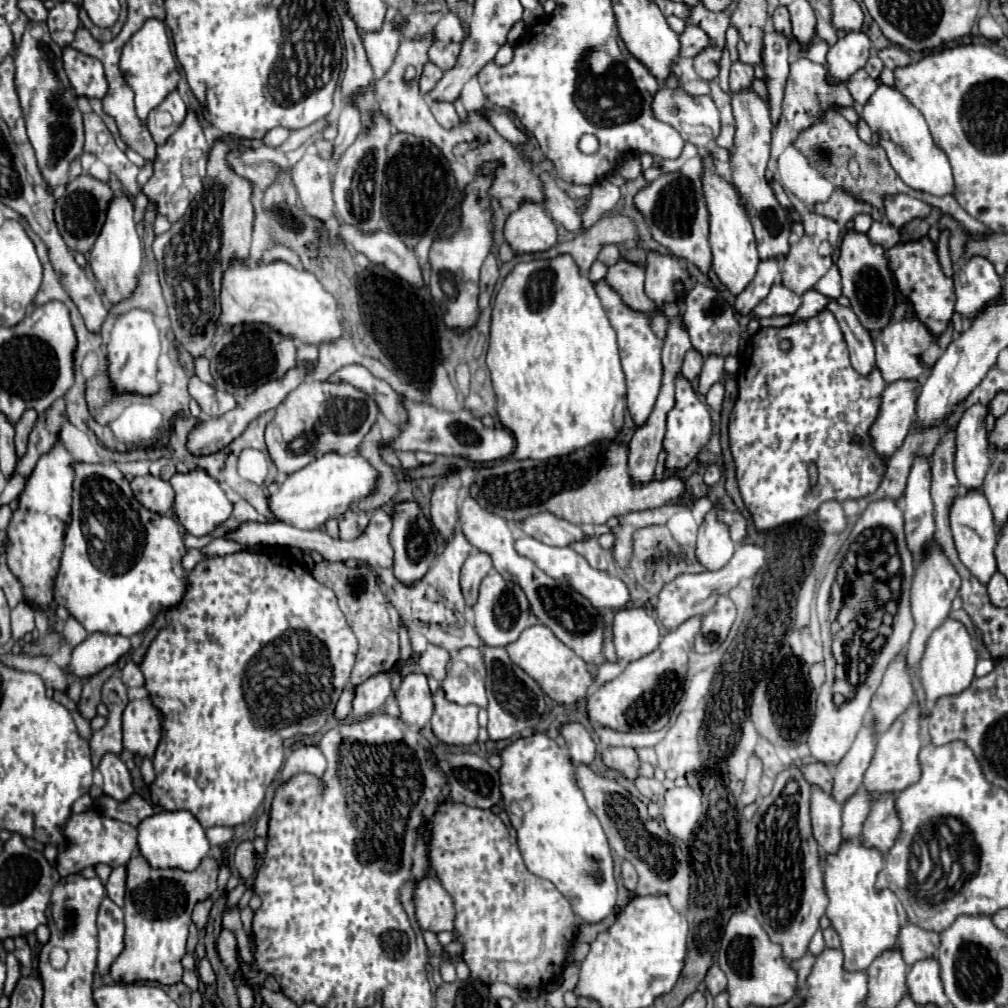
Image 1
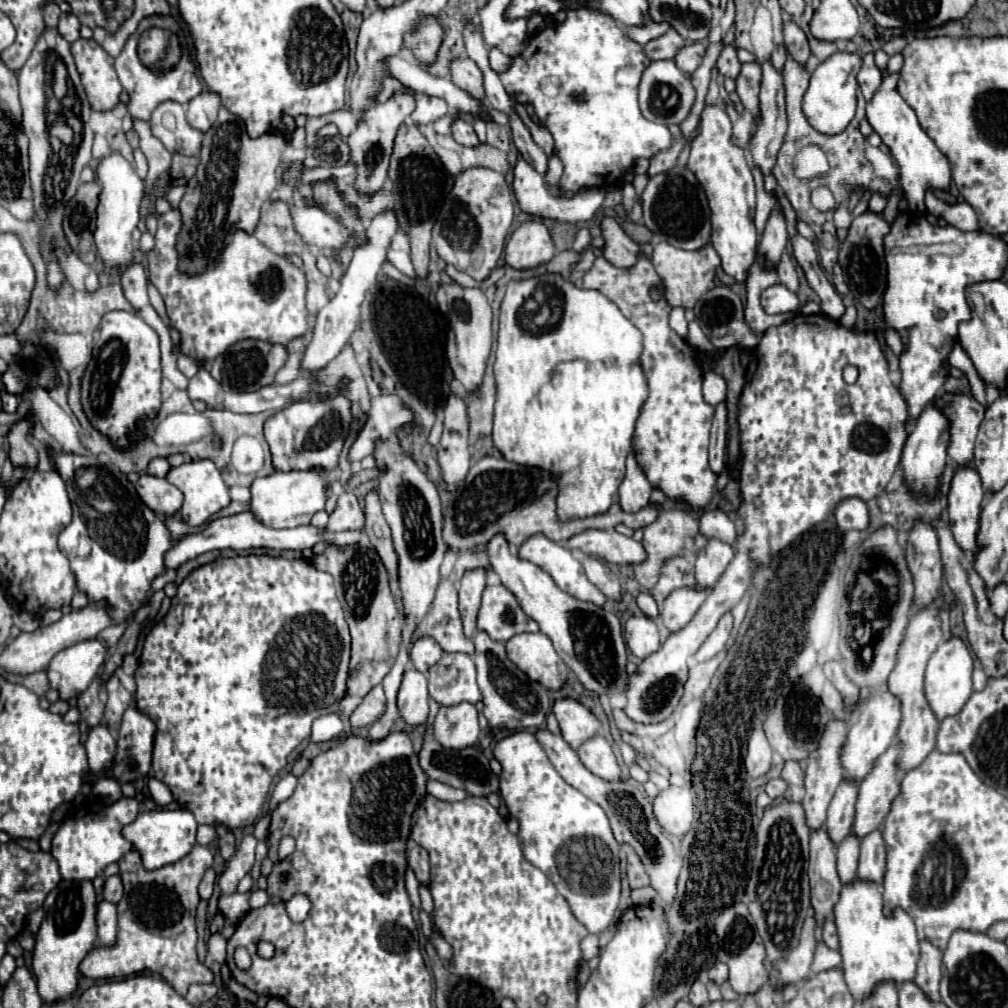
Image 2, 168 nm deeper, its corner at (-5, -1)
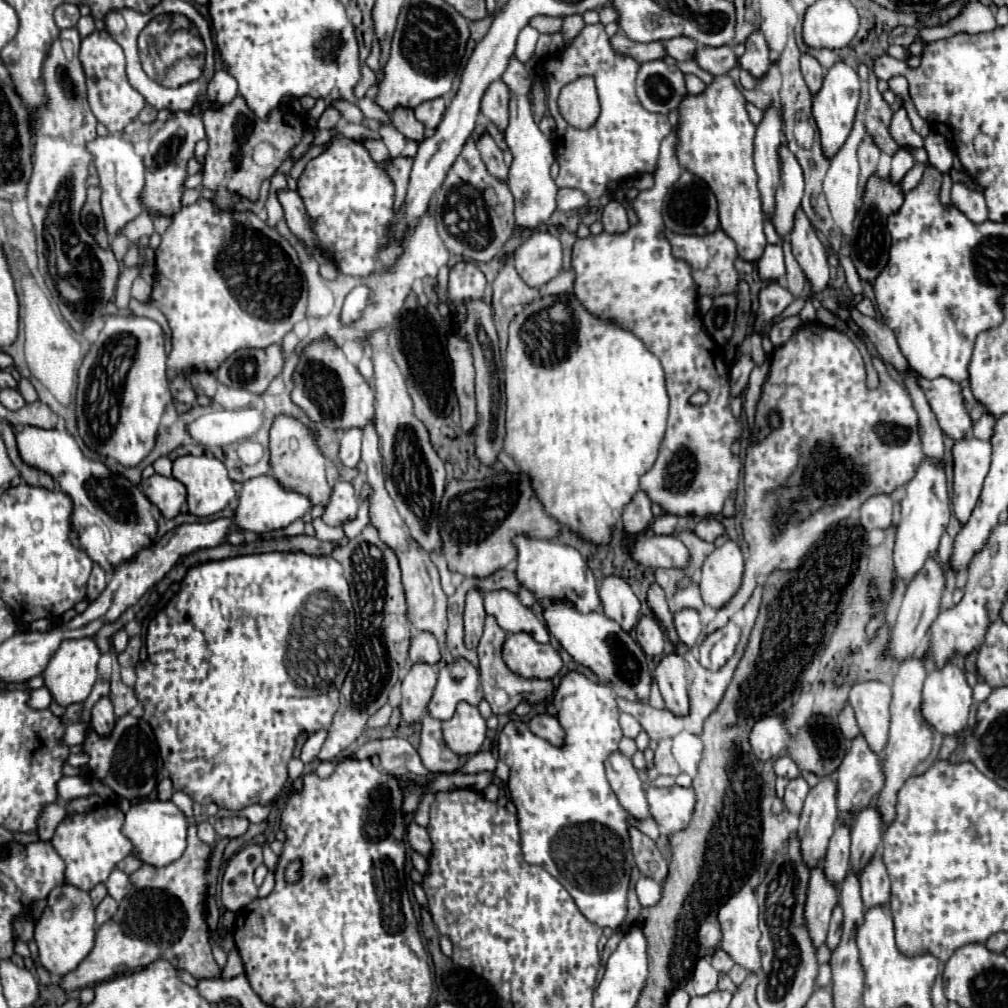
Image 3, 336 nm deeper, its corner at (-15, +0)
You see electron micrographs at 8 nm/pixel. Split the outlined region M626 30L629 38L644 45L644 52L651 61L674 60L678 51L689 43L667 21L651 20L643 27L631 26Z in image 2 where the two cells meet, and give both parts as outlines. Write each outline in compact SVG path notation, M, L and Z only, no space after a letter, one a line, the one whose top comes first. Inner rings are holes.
M650 21L643 27L631 26L626 28L629 33L629 38L635 42L646 45L647 42L654 38L659 38L662 34L666 34L672 26L667 21Z
M672 27L666 34L662 34L659 38L654 38L644 45L644 52L651 58L656 60L674 60L678 51L689 43L677 30Z

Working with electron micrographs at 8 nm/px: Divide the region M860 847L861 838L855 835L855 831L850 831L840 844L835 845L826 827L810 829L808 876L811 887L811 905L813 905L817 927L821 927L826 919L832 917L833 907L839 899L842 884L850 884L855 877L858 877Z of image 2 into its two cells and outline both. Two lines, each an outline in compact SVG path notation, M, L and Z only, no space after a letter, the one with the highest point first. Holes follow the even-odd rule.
M826 827L810 829L808 876L817 927L832 917L842 888L837 871L837 848Z
M850 831L838 844L837 848L837 871L842 884L850 884L858 877L857 867L859 862L861 838Z

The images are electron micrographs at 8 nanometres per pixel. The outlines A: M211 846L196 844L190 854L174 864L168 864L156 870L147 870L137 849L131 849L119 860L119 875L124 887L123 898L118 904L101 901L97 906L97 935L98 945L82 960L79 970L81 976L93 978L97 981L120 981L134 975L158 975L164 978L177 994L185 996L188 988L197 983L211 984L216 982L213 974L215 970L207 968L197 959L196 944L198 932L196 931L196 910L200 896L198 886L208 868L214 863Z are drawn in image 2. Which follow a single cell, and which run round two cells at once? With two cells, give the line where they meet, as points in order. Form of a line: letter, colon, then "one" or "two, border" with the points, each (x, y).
A: two, border (116, 904), (116, 942), (112, 946), (100, 945)

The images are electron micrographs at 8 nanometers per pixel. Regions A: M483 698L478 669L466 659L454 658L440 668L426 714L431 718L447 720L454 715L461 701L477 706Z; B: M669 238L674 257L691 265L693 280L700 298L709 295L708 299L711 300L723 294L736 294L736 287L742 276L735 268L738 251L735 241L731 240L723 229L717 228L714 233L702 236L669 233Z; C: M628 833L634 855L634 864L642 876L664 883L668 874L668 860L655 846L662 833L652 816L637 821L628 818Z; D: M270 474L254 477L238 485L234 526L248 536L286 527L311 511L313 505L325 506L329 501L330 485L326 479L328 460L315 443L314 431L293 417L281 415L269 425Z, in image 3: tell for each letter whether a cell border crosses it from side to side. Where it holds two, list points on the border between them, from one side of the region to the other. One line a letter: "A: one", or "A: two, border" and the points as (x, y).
A: one
B: one
C: two, border (629, 825), (636, 826), (655, 840)
D: two, border (269, 476), (272, 476), (285, 489), (302, 493), (310, 500), (312, 505)

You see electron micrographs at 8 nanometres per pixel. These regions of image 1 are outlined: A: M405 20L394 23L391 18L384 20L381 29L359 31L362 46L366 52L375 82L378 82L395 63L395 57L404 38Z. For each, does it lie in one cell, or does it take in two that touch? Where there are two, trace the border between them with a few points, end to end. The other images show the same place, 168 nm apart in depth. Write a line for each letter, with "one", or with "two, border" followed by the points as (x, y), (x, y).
A: one

